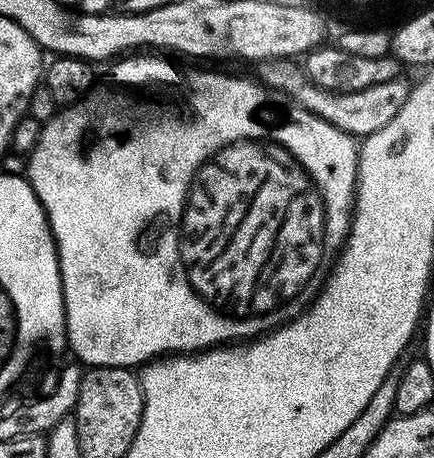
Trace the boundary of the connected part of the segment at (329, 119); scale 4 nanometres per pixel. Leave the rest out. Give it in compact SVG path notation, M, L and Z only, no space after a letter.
M289 59L262 64L260 69L259 80L262 85L267 85L279 93L287 94L292 101L298 101L304 109L319 115L327 123L331 123L343 130L344 133L352 135L354 139L370 137L375 131L387 127L387 123L391 123L391 119L395 119L395 115L399 115L403 103L407 103L411 88L410 82L407 83L404 79L398 79L379 83L376 87L367 87L367 91L336 93L311 83L311 79L305 73L304 68Z

